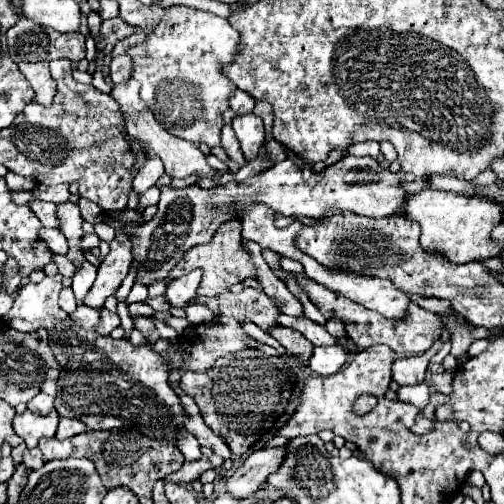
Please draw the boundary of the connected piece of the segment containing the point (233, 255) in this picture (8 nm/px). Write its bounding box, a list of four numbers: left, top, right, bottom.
[166,219,256,297]

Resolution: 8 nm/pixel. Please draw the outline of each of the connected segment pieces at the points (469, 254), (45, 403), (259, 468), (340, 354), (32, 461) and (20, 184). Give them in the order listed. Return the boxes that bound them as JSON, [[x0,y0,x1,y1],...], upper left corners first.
[[402,187,502,263],[28,393,54,415],[226,449,282,499],[308,345,346,375],[22,447,44,469],[6,171,36,191]]

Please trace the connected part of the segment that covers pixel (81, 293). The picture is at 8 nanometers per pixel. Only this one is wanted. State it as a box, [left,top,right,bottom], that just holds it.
[72,263,98,305]

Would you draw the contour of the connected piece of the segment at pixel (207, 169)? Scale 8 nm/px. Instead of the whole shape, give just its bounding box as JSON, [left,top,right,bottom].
[110,79,218,181]

